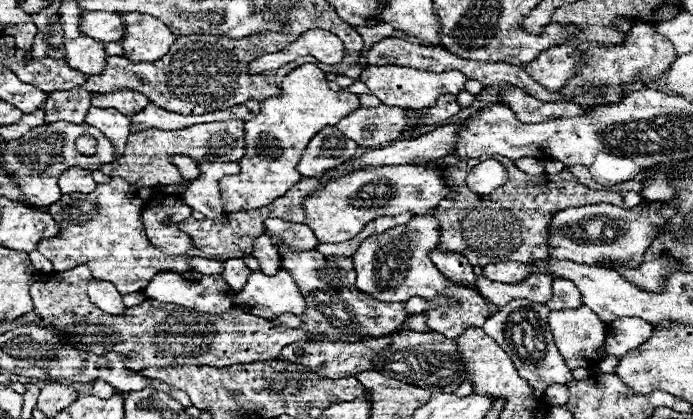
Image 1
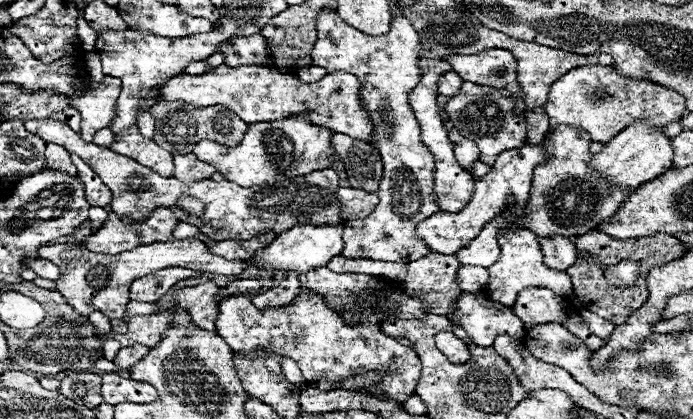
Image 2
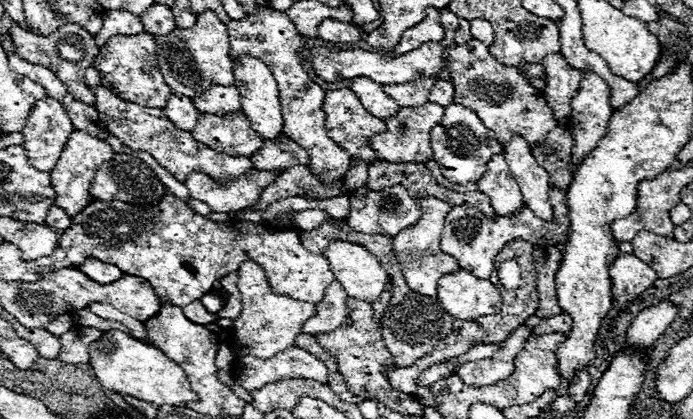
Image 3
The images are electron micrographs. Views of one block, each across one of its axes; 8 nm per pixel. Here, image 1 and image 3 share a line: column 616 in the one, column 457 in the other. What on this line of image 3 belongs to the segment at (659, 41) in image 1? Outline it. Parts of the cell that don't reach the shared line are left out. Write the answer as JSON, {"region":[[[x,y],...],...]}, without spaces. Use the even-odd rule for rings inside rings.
{"region":[[[470,40],[462,46],[452,46],[448,50],[448,72],[456,86],[454,102],[464,102],[464,106],[472,106],[480,120],[500,138],[500,142],[508,142],[512,134],[520,134],[530,146],[542,140],[550,130],[558,126],[552,108],[548,106],[544,92],[530,86],[516,68],[504,66],[494,60],[480,40]]]}

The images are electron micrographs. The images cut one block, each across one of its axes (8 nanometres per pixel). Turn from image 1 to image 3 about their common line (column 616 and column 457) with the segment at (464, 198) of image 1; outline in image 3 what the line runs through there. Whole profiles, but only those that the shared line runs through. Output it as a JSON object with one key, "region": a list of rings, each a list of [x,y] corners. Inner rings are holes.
{"region":[[[372,162],[368,168],[368,186],[372,190],[382,190],[384,186],[394,186],[394,184],[404,184],[412,198],[426,198],[426,196],[436,196],[450,206],[474,206],[478,210],[490,208],[490,200],[482,192],[454,192],[450,188],[440,186],[430,170],[420,164],[388,164],[388,162]]]}

